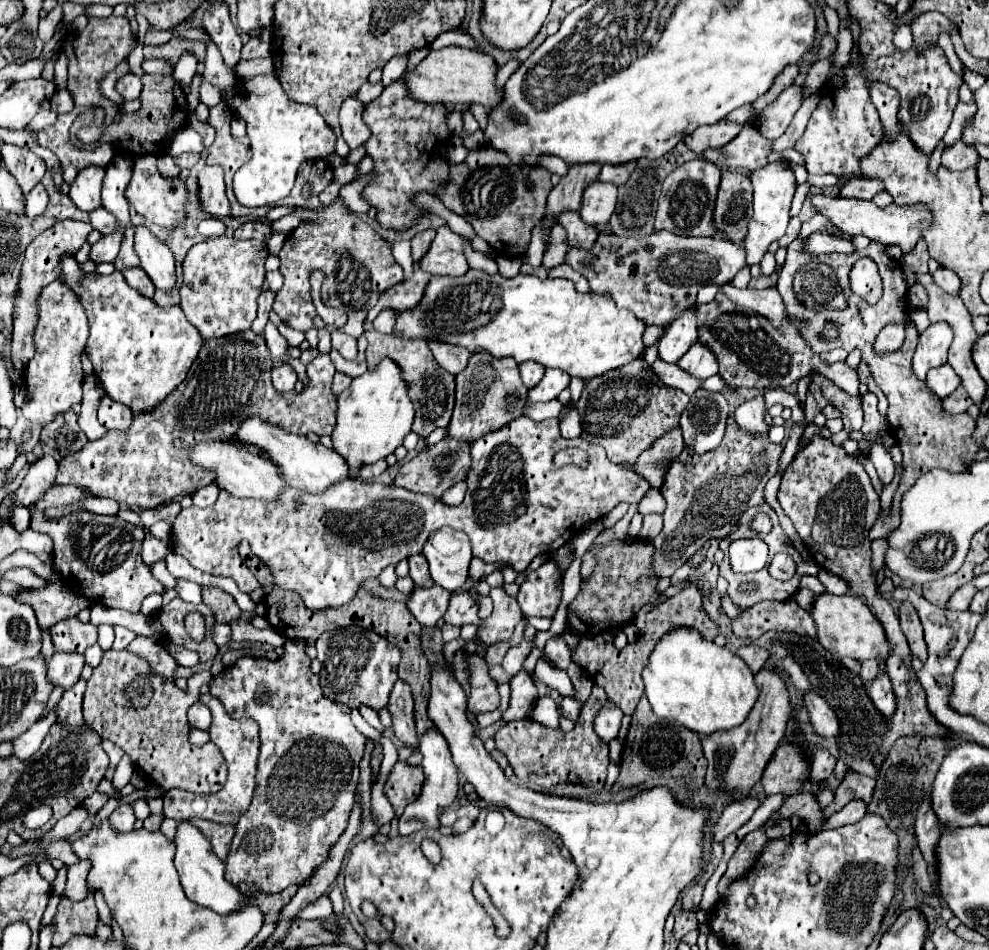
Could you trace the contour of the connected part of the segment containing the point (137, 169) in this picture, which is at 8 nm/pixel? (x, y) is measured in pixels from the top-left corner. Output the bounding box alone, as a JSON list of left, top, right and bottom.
[125,153,189,229]

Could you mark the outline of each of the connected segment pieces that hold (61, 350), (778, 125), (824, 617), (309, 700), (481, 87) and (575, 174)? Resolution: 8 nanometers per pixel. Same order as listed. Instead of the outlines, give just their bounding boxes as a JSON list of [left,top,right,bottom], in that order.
[[21,281,89,425],[759,85,803,139],[809,593,889,661],[211,639,365,893],[403,47,503,109],[547,163,601,217]]

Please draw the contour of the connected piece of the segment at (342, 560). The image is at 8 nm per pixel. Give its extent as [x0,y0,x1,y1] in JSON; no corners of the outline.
[171,417,651,609]

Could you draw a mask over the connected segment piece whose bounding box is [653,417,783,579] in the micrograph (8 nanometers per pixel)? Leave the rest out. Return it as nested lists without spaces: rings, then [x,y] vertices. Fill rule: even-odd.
[[[733,417],[727,419],[727,431],[721,445],[713,451],[697,455],[685,447],[681,455],[671,459],[661,495],[667,499],[663,513],[663,531],[653,539],[655,543],[655,575],[671,577],[697,549],[709,539],[723,539],[735,531],[739,517],[749,509],[765,503],[763,491],[767,481],[777,473],[777,463],[783,447],[771,443],[767,437],[753,437],[741,431]]]

